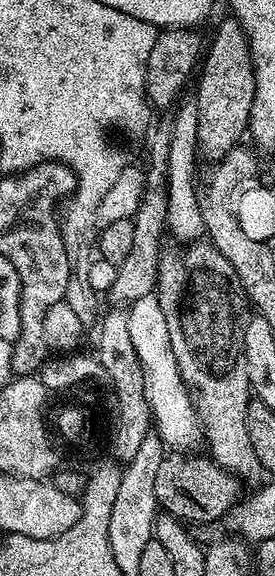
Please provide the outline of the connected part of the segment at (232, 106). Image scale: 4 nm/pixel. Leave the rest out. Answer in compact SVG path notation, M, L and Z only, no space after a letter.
M227 16L227 19L215 30L215 35L211 38L211 47L206 47L201 58L201 65L197 70L197 82L199 86L194 87L197 96L197 142L198 153L205 159L218 160L223 157L237 144L242 143L247 134L247 121L249 112L253 106L253 96L255 95L255 69L253 60L249 52L249 44L241 24L235 21L234 17Z

